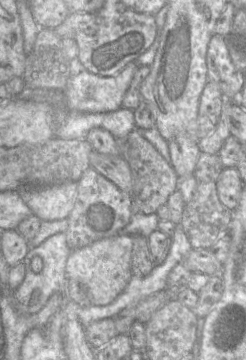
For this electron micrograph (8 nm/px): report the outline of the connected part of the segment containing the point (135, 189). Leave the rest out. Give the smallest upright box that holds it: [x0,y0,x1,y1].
[119,129,178,215]

